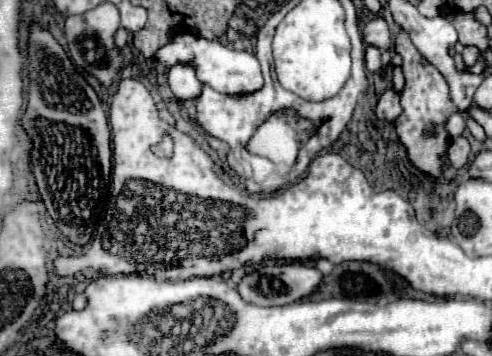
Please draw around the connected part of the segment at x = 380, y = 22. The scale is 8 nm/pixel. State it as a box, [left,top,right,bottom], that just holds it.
[363,17,391,49]

